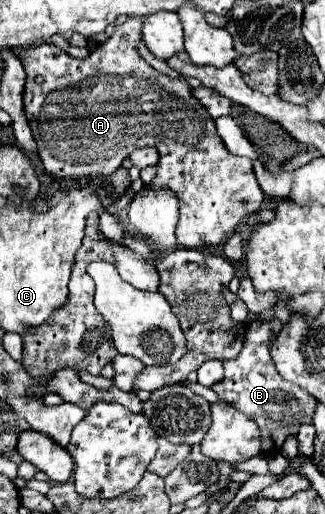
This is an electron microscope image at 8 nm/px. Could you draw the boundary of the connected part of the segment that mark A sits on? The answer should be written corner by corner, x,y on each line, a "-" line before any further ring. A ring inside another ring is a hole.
128,18
124,24
116,26
108,42
96,46
88,58
72,58
52,44
40,44
40,48
28,48
28,52
16,52
28,74
24,86
24,112
38,144
38,156
44,170
58,178
92,174
110,176
114,172
114,158
128,158
136,148
154,146
160,152
154,186
170,188
182,202
176,228
178,244
184,248
222,246
250,214
260,210
264,200
252,172
252,160
234,156
226,150
222,138
216,134
214,118
208,116
206,108
196,98
192,98
188,82
156,72
138,56
136,46
140,40
142,20

